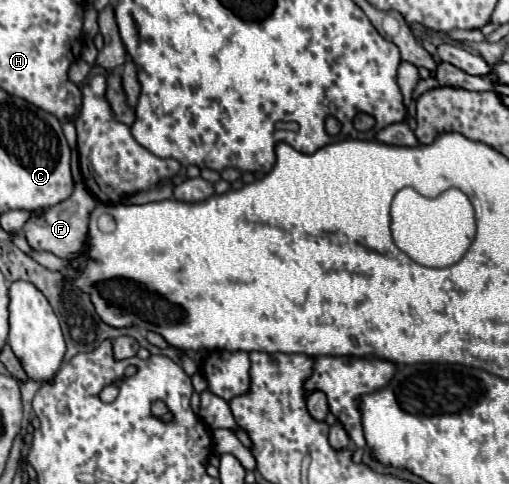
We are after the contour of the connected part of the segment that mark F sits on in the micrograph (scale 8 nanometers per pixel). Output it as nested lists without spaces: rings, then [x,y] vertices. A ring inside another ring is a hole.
[[[79,183],[75,185],[75,191],[67,201],[61,201],[59,205],[53,205],[49,209],[31,211],[31,217],[23,225],[23,235],[27,237],[29,247],[35,251],[49,251],[61,259],[71,259],[79,255],[85,249],[87,221],[95,205],[97,205],[97,199],[85,189],[83,183]]]

